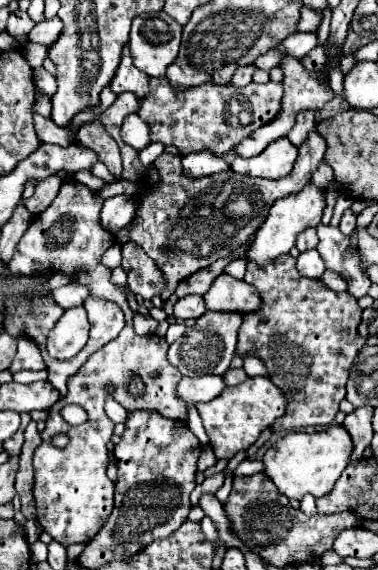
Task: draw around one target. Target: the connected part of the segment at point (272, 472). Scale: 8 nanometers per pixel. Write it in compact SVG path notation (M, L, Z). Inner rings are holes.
M328 426L318 432L290 432L278 438L264 454L264 474L276 484L278 492L290 500L314 494L316 498L328 494L342 470L348 466L352 454L352 440L344 426Z

